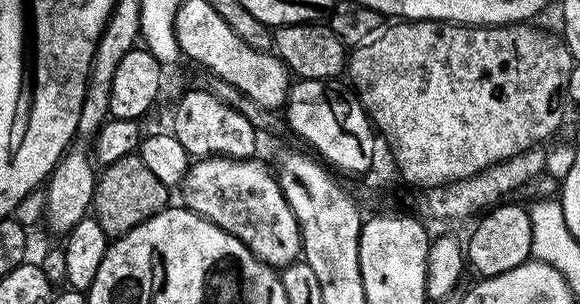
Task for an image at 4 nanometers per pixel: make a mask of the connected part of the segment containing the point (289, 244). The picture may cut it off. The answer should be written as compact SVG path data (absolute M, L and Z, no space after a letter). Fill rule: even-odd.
M229 156L196 159L183 177L182 203L218 228L231 232L258 260L281 270L286 264L300 259L303 236L297 218L279 188L276 173L255 159Z

